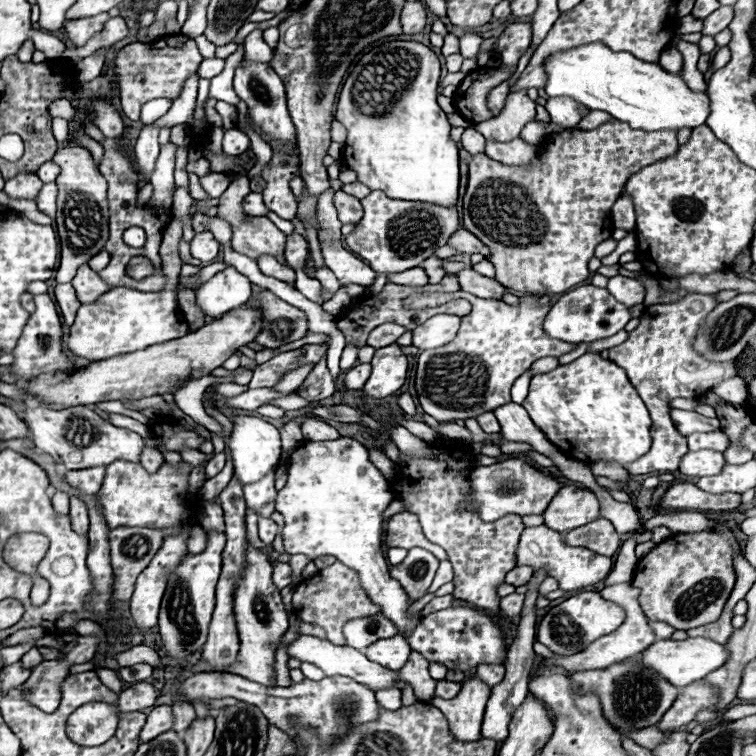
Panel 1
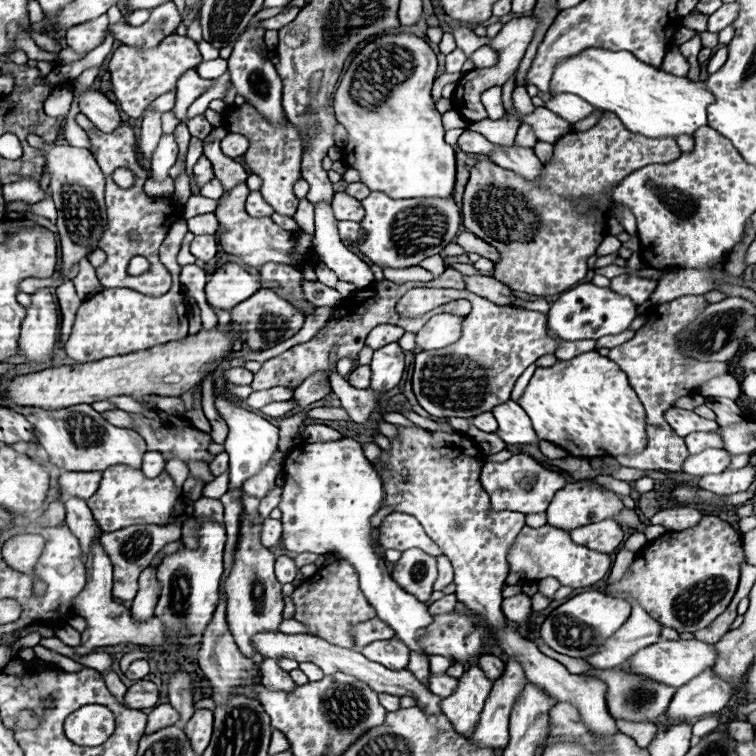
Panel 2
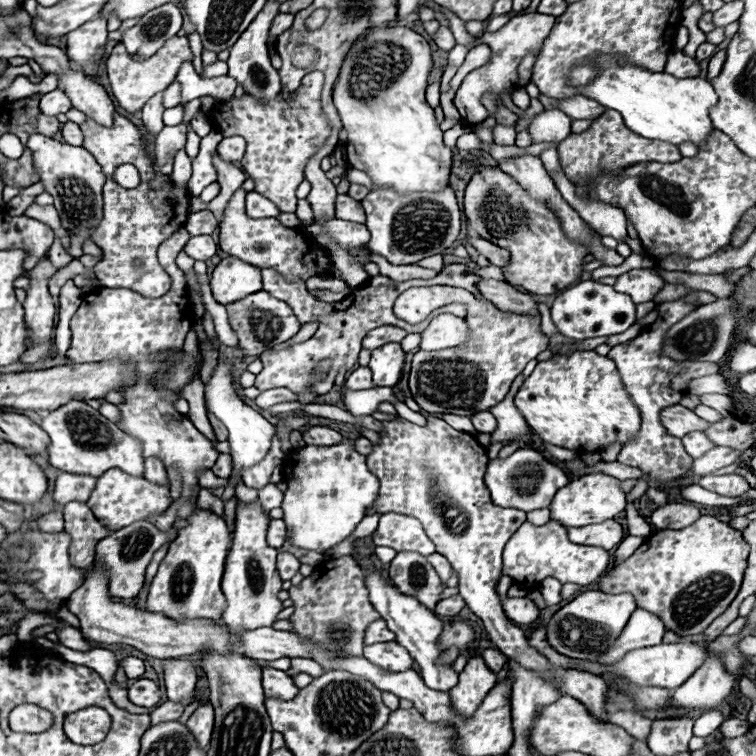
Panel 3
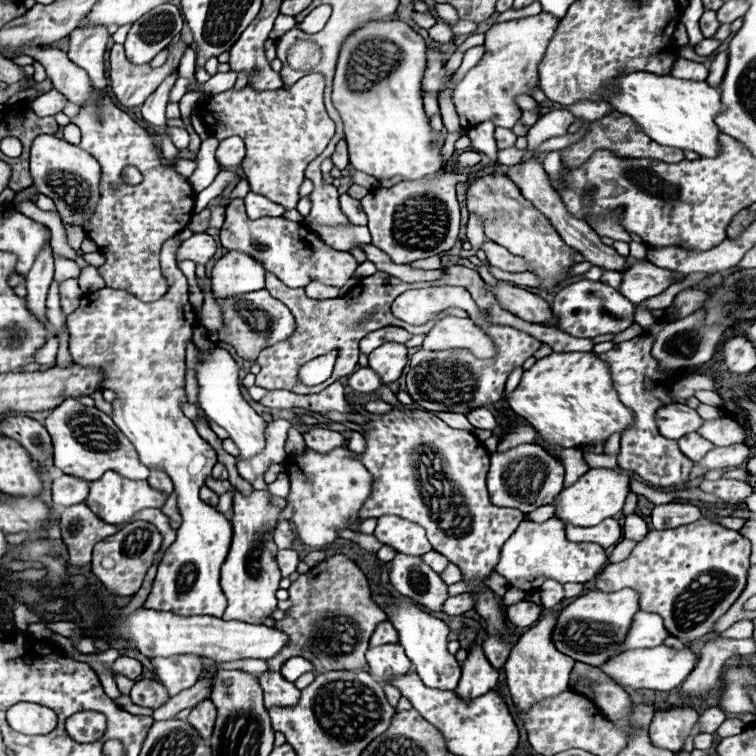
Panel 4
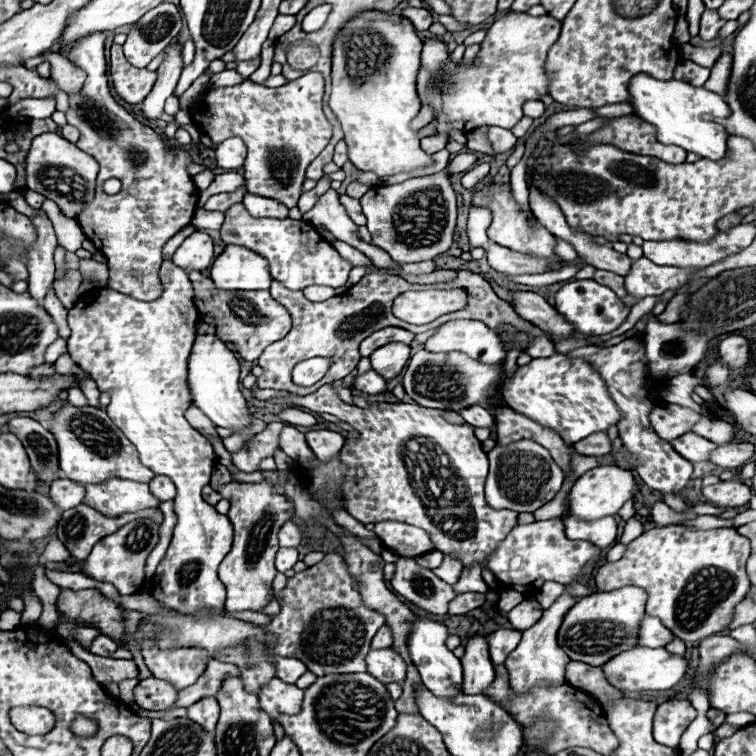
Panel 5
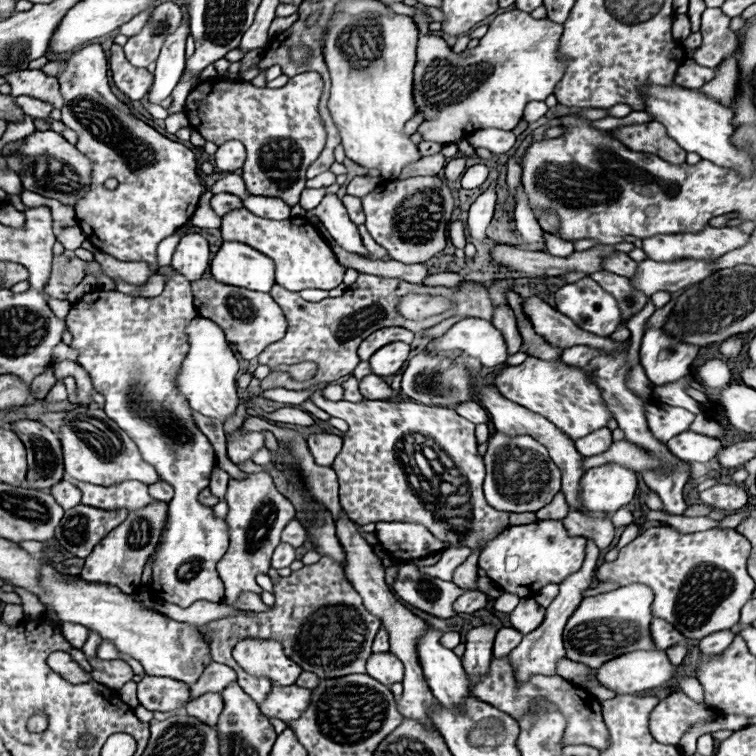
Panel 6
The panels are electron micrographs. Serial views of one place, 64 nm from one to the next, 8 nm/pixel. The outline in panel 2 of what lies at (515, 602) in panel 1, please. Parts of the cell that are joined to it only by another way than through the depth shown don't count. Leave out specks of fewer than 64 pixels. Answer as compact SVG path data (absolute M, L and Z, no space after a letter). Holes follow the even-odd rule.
M518 594L518 596L510 596L504 598L502 602L502 612L508 620L514 622L526 622L532 614L532 606L530 606L530 596L526 594Z

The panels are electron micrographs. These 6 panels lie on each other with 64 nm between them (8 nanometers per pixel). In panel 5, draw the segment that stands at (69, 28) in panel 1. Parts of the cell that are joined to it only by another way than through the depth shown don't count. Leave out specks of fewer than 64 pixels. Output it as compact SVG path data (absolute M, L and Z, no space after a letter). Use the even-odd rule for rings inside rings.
M104 32L82 36L68 54L70 62L88 74L82 92L70 96L70 110L66 112L68 124L80 130L76 146L94 156L100 164L96 196L78 216L78 222L88 240L108 258L108 288L150 302L164 292L158 278L162 246L192 222L198 188L186 172L186 166L192 164L188 152L168 148L160 134L140 124L112 98L106 78L104 40ZM110 178L122 182L120 192L112 196L102 190L102 184Z

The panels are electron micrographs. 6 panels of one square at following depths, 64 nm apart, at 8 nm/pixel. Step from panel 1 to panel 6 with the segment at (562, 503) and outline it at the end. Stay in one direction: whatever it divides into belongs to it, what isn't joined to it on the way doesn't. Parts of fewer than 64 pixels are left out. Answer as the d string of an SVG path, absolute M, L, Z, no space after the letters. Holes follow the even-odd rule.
M604 464L586 470L578 494L582 512L614 514L634 498L636 486L636 472L618 464Z

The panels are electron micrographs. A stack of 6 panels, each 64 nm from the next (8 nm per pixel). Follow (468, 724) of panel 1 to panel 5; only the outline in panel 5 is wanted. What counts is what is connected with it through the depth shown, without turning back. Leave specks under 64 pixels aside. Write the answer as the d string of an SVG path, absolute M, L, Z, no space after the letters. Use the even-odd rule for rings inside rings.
M472 636L466 644L466 654L462 658L464 680L462 694L480 694L494 682L494 664L488 656L488 644L484 636Z

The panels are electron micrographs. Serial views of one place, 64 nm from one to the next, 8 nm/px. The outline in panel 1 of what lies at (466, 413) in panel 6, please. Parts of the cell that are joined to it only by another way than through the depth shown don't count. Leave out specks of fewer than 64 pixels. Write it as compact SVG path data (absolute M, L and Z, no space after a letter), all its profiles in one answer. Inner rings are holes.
M484 412L484 414L480 414L476 420L480 422L480 426L482 426L484 432L488 432L488 434L496 434L496 432L500 432L500 424L498 424L494 412Z

